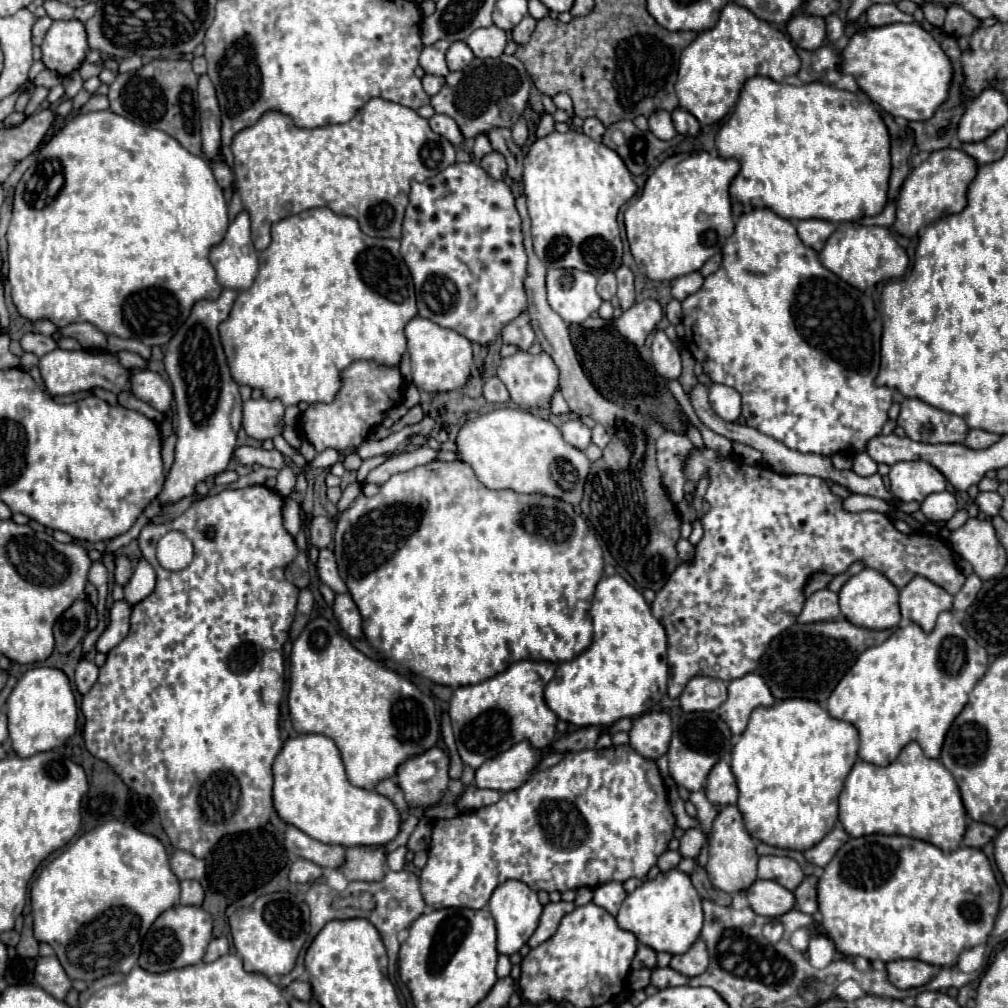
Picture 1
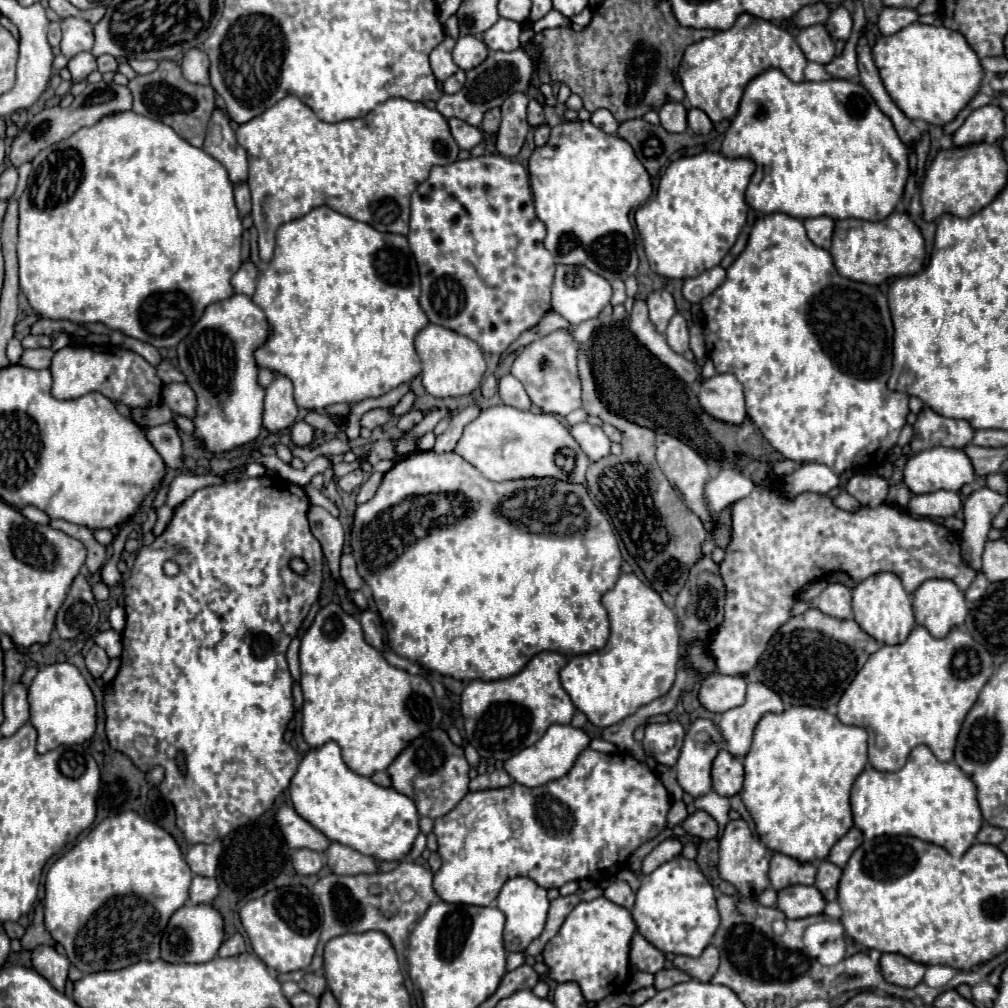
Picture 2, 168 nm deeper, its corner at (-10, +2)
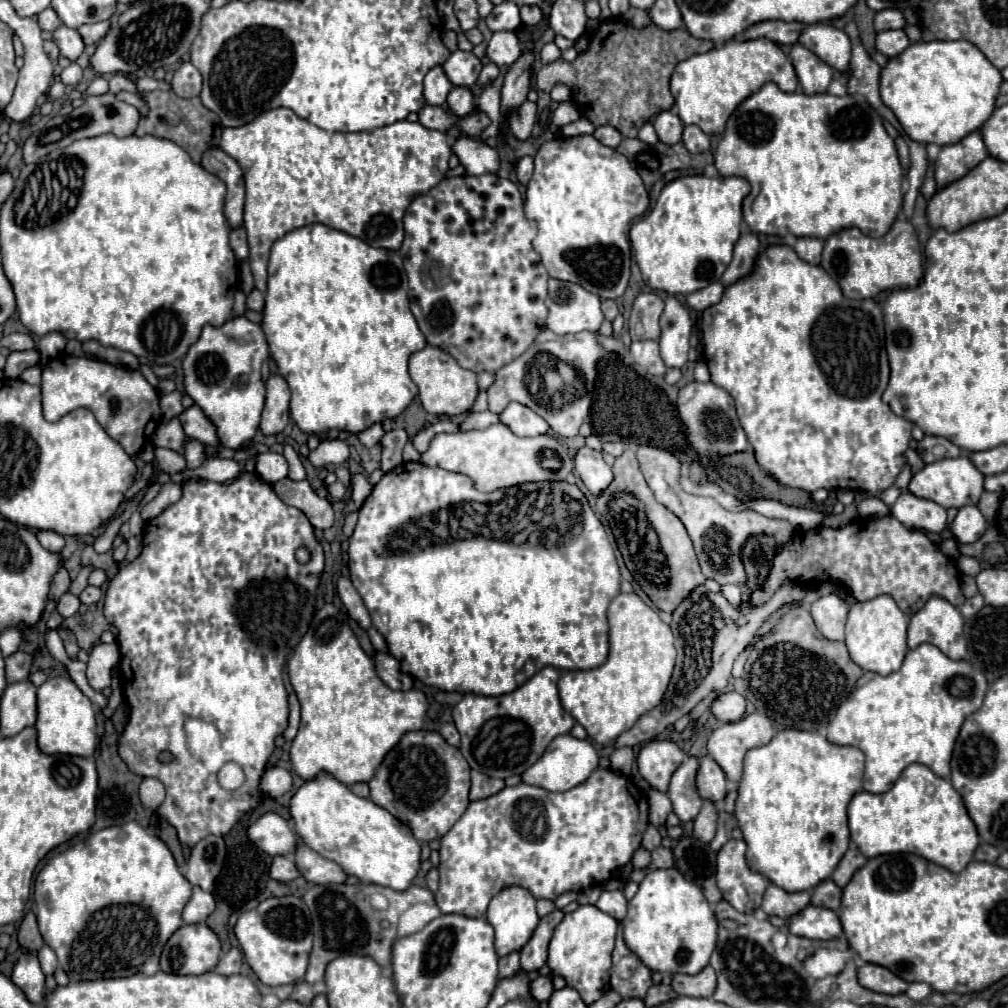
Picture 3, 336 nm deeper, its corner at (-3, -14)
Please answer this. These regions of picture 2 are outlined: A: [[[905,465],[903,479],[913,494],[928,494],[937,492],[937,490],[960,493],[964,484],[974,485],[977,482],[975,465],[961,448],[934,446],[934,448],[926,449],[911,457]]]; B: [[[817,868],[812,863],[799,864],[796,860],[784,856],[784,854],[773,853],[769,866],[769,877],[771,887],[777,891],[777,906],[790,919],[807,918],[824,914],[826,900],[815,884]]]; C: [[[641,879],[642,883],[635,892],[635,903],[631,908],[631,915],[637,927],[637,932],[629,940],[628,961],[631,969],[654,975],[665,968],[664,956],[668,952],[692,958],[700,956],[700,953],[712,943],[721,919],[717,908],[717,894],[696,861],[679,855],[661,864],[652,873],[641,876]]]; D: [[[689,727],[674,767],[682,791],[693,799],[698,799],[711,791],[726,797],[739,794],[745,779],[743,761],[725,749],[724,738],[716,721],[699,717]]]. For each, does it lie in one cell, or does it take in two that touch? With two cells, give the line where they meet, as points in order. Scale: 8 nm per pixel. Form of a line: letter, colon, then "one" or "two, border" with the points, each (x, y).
A: one
B: two, border (812, 886), (794, 884), (777, 891)
C: two, border (637, 930), (651, 943), (664, 955)
D: two, border (724, 749), (721, 749), (711, 761), (710, 778), (713, 790)

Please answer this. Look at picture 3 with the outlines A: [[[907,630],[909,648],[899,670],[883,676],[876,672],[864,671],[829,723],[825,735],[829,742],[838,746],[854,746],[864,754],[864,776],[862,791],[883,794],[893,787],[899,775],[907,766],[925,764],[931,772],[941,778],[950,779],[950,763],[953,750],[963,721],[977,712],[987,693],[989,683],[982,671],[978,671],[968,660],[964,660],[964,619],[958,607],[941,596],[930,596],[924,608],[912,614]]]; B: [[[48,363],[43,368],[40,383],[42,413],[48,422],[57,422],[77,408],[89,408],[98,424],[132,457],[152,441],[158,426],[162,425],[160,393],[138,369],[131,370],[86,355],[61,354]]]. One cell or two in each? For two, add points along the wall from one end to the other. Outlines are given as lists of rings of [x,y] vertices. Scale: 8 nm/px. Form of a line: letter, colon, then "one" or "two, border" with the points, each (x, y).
A: two, border (913, 648), (923, 642), (932, 643), (951, 658), (963, 659)
B: one

